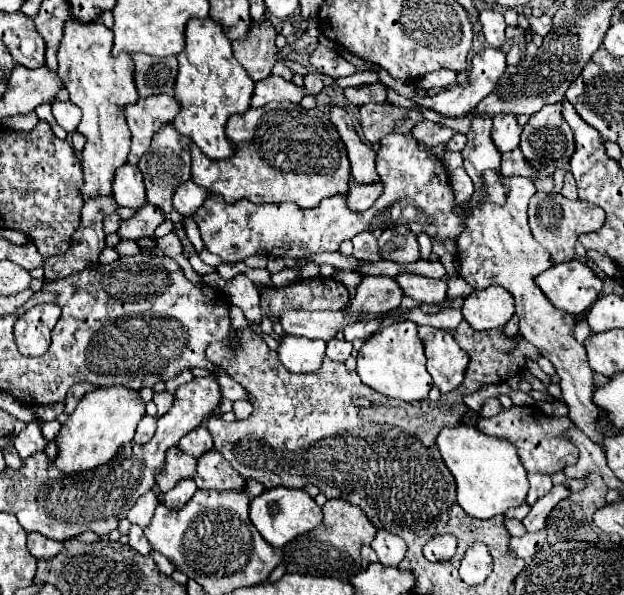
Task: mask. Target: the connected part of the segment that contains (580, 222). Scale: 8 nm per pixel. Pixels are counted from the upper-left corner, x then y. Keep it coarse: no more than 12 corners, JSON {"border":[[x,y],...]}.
{"border":[[536,192],[532,236],[552,264],[574,258],[580,234],[604,224],[604,210],[562,194]]}

